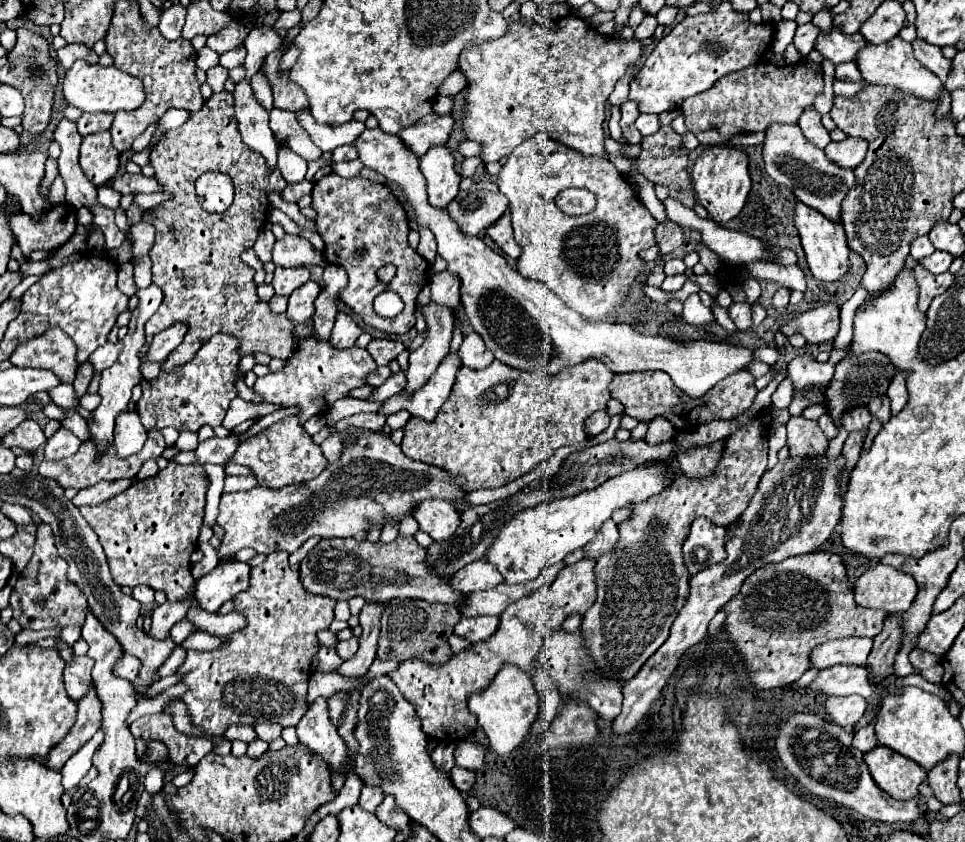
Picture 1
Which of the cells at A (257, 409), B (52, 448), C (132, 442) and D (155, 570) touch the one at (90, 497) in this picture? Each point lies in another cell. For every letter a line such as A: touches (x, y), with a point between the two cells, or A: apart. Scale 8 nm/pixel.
A: apart
B: apart
C: apart
D: touches (109, 498)

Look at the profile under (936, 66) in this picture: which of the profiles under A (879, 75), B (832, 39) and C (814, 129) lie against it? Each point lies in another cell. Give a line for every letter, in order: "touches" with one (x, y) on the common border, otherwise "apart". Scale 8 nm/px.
A: touches (924, 65)
B: apart
C: apart

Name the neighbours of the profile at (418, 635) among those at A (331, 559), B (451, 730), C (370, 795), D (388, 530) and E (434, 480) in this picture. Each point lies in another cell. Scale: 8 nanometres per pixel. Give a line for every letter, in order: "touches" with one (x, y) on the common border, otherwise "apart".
A: touches (423, 599)
B: touches (427, 662)
C: apart
D: apart
E: apart

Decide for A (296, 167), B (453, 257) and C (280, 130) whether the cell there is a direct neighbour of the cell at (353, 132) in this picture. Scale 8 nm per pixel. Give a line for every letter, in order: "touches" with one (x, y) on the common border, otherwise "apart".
A: apart
B: touches (359, 135)
C: touches (308, 133)

